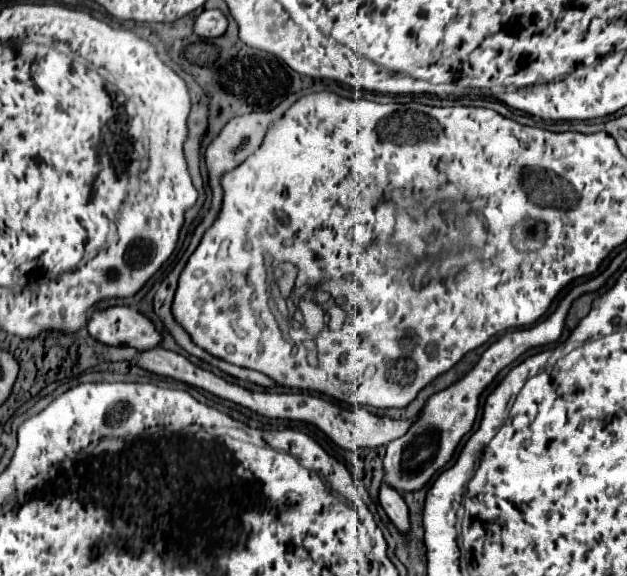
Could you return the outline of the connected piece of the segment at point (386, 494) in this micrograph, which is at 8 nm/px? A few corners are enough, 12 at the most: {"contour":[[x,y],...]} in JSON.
{"contour":[[382,485],[380,505],[400,533],[410,531],[410,515],[398,491]]}

